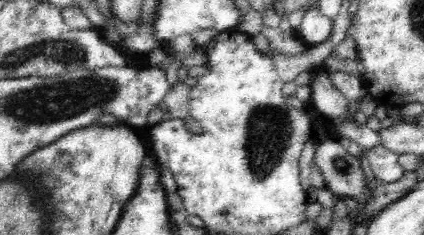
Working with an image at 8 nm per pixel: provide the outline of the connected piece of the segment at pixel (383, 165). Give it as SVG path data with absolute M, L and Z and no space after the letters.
M382 145L368 148L365 156L379 184L394 183L404 175L404 169L398 163L399 155Z

